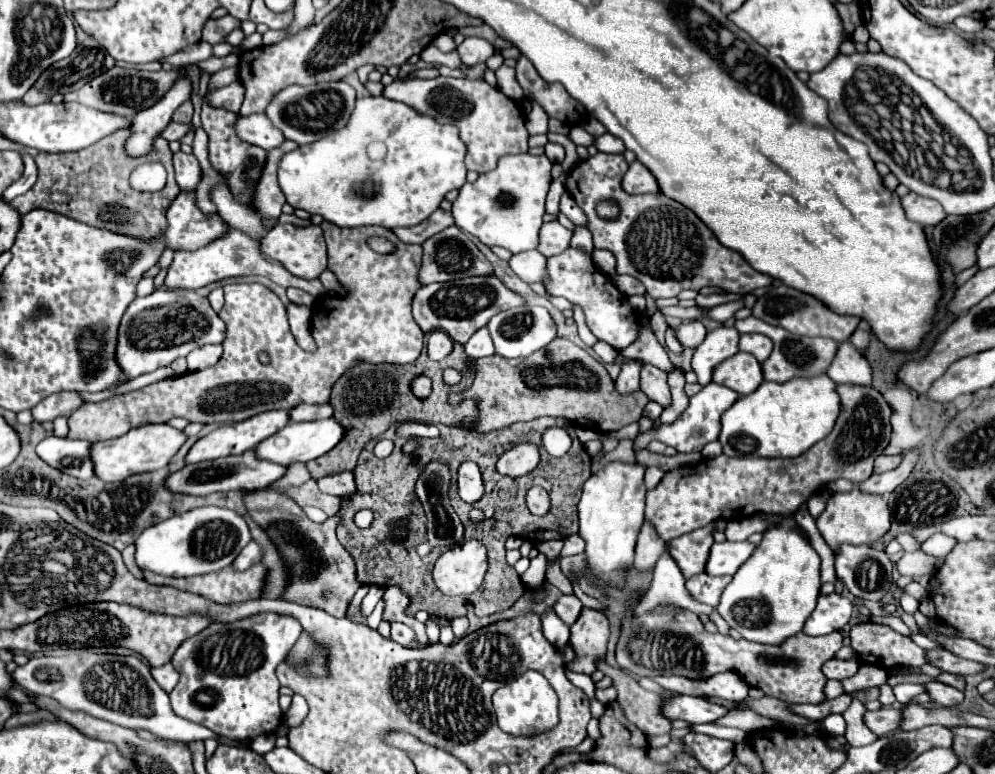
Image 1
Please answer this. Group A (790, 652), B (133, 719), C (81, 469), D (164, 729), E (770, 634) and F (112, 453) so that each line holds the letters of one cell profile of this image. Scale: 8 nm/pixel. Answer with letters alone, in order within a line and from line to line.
A
B D
C
E
F

